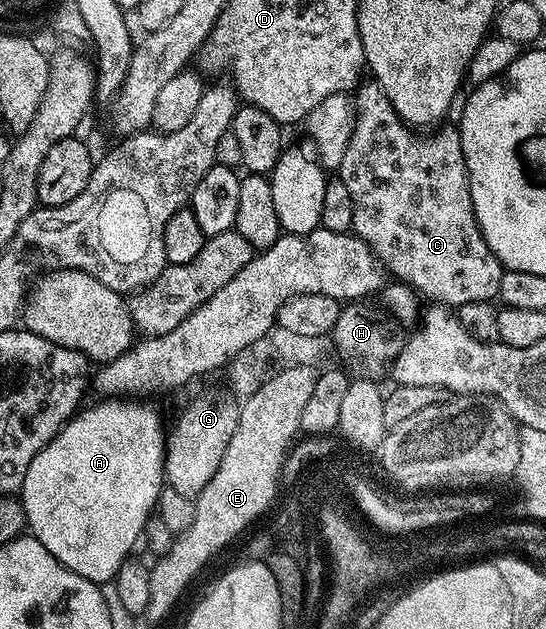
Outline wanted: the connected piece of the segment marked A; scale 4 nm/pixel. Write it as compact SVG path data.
M106 397L101 401L102 403L94 403L91 407L83 406L81 410L77 412L73 417L66 420L66 424L56 432L56 434L52 437L52 441L48 441L48 445L44 445L44 449L40 449L40 453L36 453L36 457L32 457L32 465L28 465L28 473L24 473L24 485L22 486L20 492L20 502L22 505L22 512L26 515L26 527L28 528L29 534L33 536L33 538L38 539L40 541L40 545L44 545L44 549L48 549L48 553L52 553L52 557L56 557L56 561L60 561L66 566L68 569L72 569L72 573L80 573L80 577L84 577L88 581L92 581L96 584L108 583L113 580L115 573L120 569L120 565L123 563L125 559L131 554L130 551L134 546L138 543L138 538L142 535L142 530L146 527L146 518L149 515L153 516L155 514L156 508L158 506L158 498L160 497L160 493L162 492L164 486L164 472L166 470L166 436L167 432L162 431L162 423L158 420L158 415L153 411L152 408L149 407L149 402L146 401L131 401L129 398L122 397Z

